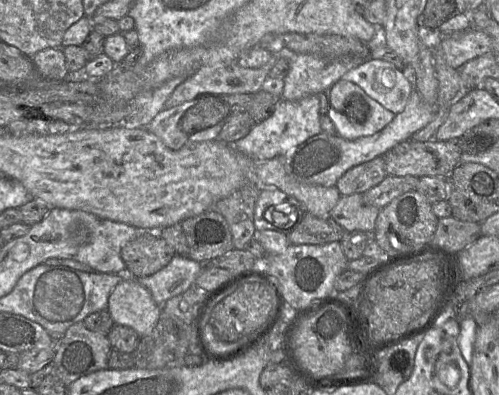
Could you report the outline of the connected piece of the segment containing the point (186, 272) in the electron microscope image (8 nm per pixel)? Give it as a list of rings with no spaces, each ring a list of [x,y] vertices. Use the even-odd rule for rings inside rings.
[[[175,255],[170,263],[157,273],[136,280],[151,293],[154,301],[162,306],[170,298],[183,294],[195,286],[203,264],[188,256]]]

